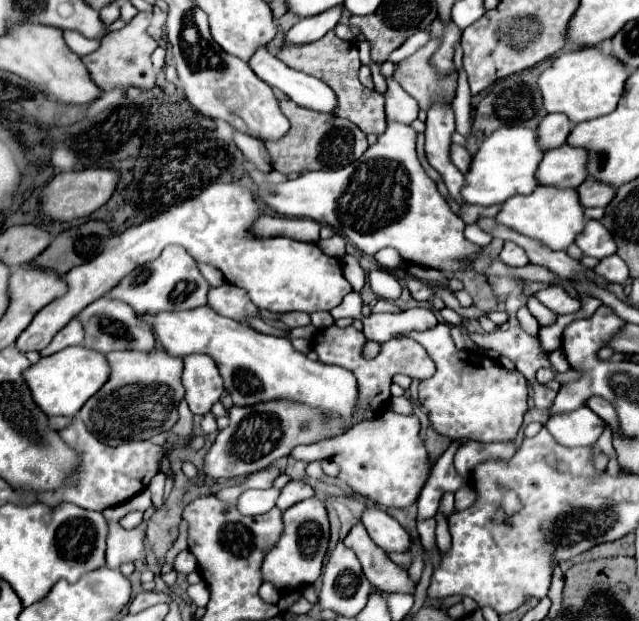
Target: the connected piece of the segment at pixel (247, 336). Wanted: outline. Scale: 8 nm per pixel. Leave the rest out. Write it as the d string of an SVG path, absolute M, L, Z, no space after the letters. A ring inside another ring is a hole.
M209 305L179 313L155 313L151 317L137 317L151 327L157 343L169 353L181 357L191 353L205 353L213 357L225 381L225 389L231 393L235 405L289 399L319 407L323 411L337 411L341 417L351 417L355 409L357 385L353 373L343 367L309 361L285 337L263 335L245 323L215 313Z

